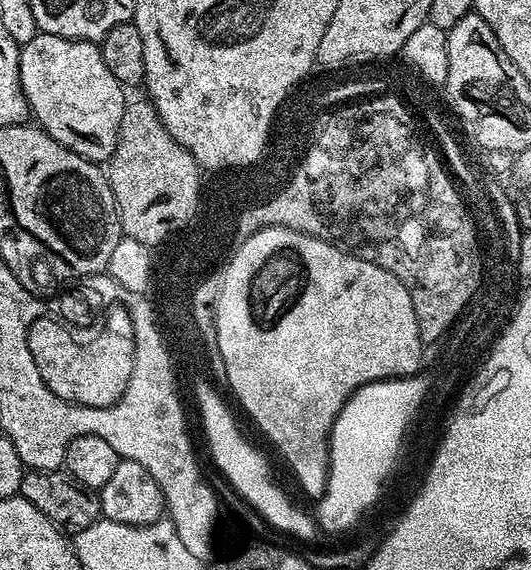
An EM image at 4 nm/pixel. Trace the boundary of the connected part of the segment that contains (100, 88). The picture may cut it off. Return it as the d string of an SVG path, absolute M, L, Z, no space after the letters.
M38 31L37 36L20 45L20 49L19 82L23 82L23 94L29 103L32 119L47 135L55 138L55 142L67 146L67 150L94 162L109 161L119 139L127 92L115 74L107 70L100 47L92 40L68 40Z

